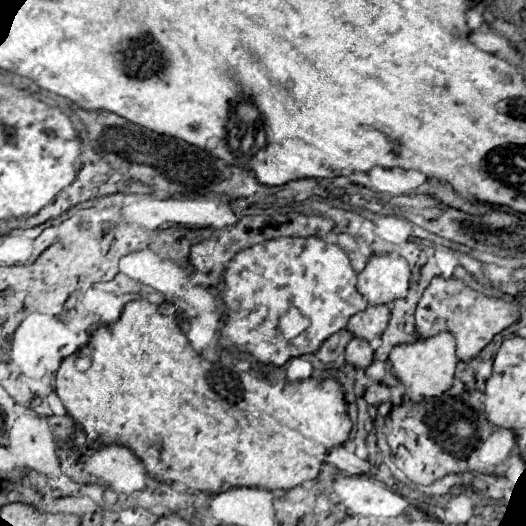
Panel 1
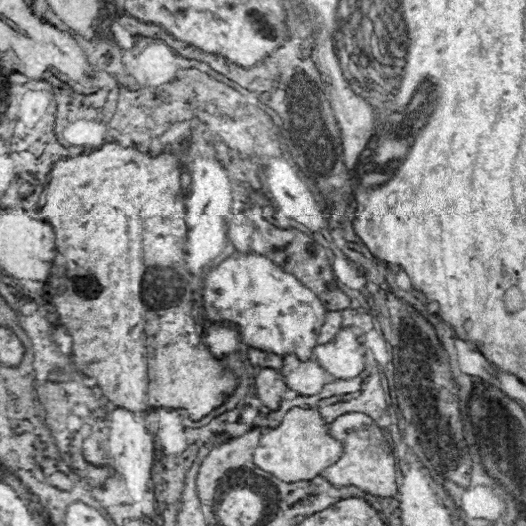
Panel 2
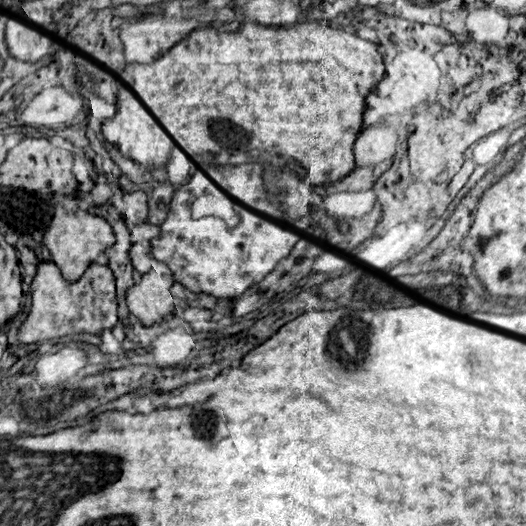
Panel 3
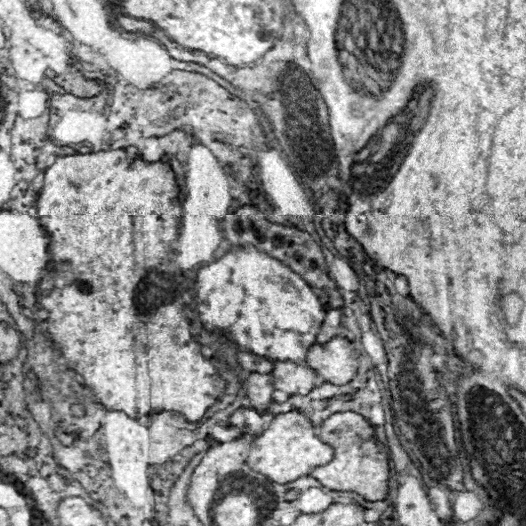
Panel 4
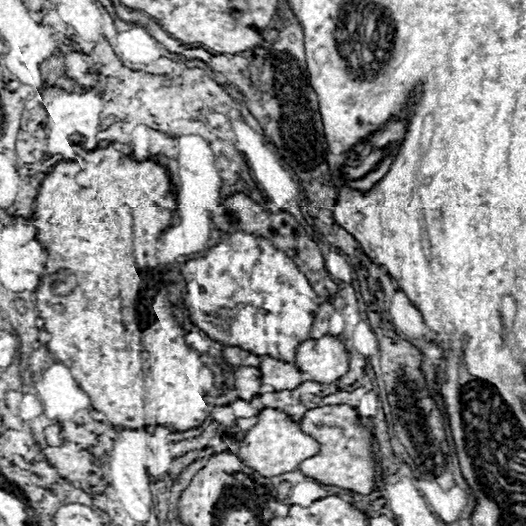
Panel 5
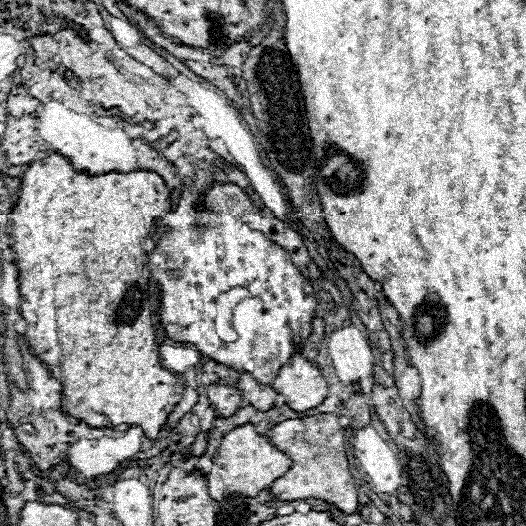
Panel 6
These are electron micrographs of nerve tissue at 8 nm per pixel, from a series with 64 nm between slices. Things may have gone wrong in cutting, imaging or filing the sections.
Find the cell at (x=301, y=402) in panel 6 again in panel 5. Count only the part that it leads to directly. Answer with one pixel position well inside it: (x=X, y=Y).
(x=326, y=361)

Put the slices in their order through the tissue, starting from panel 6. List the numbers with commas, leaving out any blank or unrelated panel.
6, 3, 1, 5, 4, 2

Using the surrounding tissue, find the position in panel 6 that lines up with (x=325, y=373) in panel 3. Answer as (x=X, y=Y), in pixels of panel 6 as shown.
(x=385, y=194)

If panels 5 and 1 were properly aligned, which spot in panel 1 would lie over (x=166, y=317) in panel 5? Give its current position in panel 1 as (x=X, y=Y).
(x=262, y=376)

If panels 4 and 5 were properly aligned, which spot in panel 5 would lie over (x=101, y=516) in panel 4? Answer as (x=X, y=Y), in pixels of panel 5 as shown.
(x=104, y=524)

